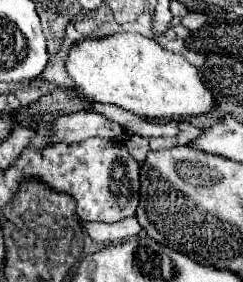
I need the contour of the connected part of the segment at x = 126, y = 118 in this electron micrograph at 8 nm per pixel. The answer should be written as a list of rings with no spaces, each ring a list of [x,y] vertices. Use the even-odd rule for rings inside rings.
[[[92,103],[94,111],[100,111],[104,117],[110,117],[112,121],[118,121],[122,127],[126,127],[128,131],[132,131],[134,135],[142,135],[142,137],[170,137],[170,135],[178,135],[178,121],[164,121],[164,123],[150,123],[140,119],[134,113],[126,113],[124,109],[118,109],[116,105],[100,105],[100,103]]]

